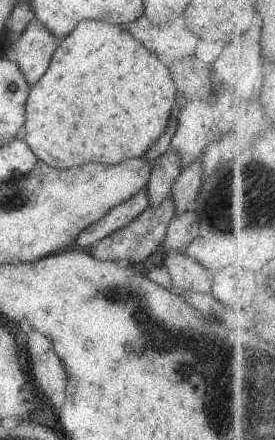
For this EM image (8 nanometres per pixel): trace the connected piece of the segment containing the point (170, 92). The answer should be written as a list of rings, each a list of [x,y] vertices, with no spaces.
[[[82,20],[72,33],[59,41],[50,67],[31,86],[20,138],[48,167],[65,170],[92,163],[116,165],[132,158],[142,158],[166,133],[170,116],[177,107],[176,97],[178,91],[172,83],[168,65],[148,53],[128,29],[102,21]]]

